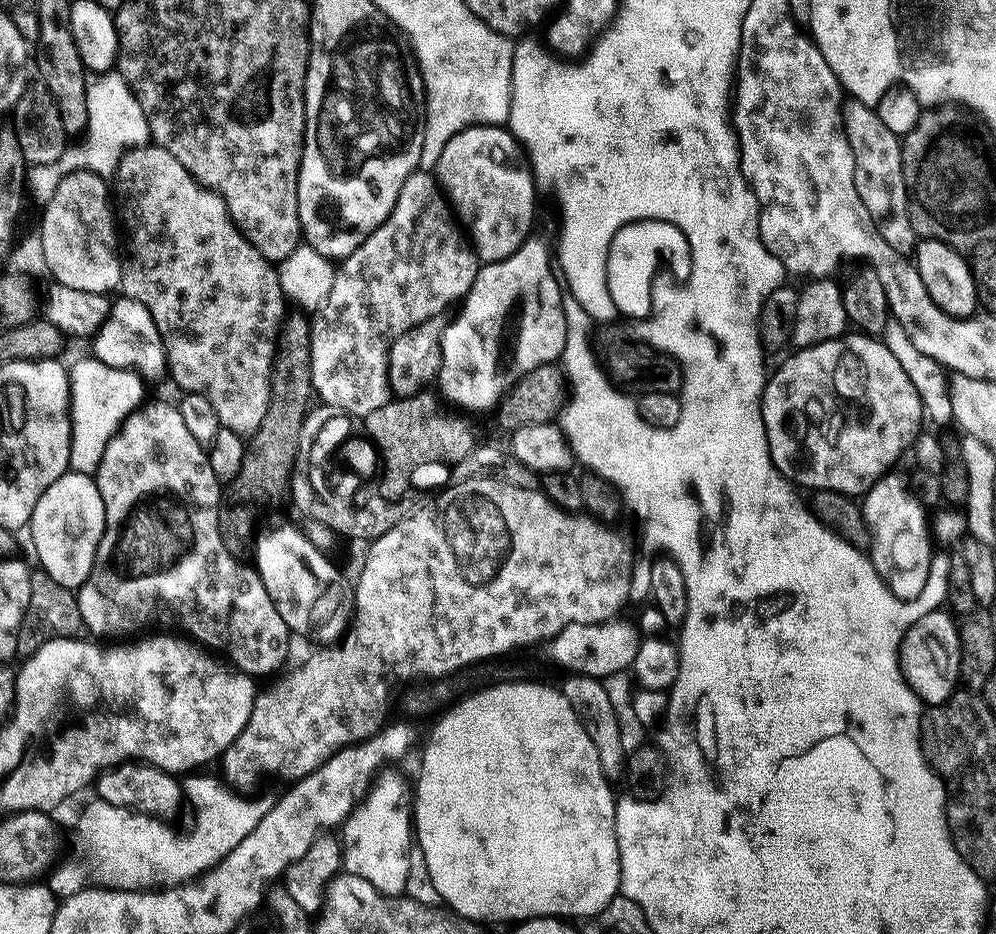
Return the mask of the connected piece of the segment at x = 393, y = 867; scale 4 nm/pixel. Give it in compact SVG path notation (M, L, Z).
M384 770L369 787L368 795L353 808L342 825L342 868L345 873L358 875L376 887L384 896L399 897L406 886L407 870L410 869L410 850L414 843L414 792L396 772Z

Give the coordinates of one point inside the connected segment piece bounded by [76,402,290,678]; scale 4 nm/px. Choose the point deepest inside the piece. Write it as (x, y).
(162, 560)

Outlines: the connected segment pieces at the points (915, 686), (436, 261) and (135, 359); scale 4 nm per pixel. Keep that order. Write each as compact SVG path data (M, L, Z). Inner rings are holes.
M937 610L930 613L926 617L927 622L912 625L912 628L905 634L900 643L900 669L904 675L906 683L912 687L914 694L925 705L933 706L946 702L951 698L953 692L957 691L960 679L960 638L957 635L957 621L948 620L949 613L944 610ZM928 623L932 623L934 627L940 628L944 624L944 632L948 637L943 640Z
M428 170L412 172L410 178L406 178L406 182L398 194L398 202L394 202L394 210L390 210L386 222L382 222L382 226L374 229L362 242L362 246L358 246L358 250L354 250L349 256L344 257L342 263L336 268L334 286L330 286L330 298L326 298L323 306L315 309L314 315L311 317L312 386L315 395L317 397L321 396L325 400L321 401L329 409L339 410L352 418L369 416L374 410L378 410L378 406L388 403L390 399L388 386L388 351L390 346L402 334L406 334L406 330L410 330L430 318L441 315L445 311L443 308L450 307L452 303L455 305L457 302L463 301L464 296L474 282L477 267L478 257L471 243L466 239L465 233L462 231L461 225L458 223L457 217L454 215L453 209L450 207L449 201L446 199L445 193L442 191L435 175Z
M121 295L119 299L111 301L104 325L91 337L91 355L112 368L135 370L145 377L160 375L163 377L166 372L164 340L154 326L154 318L150 318L142 302L131 300L126 295Z

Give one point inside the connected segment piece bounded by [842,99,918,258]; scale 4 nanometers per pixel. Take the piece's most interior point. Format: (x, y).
(878, 174)

